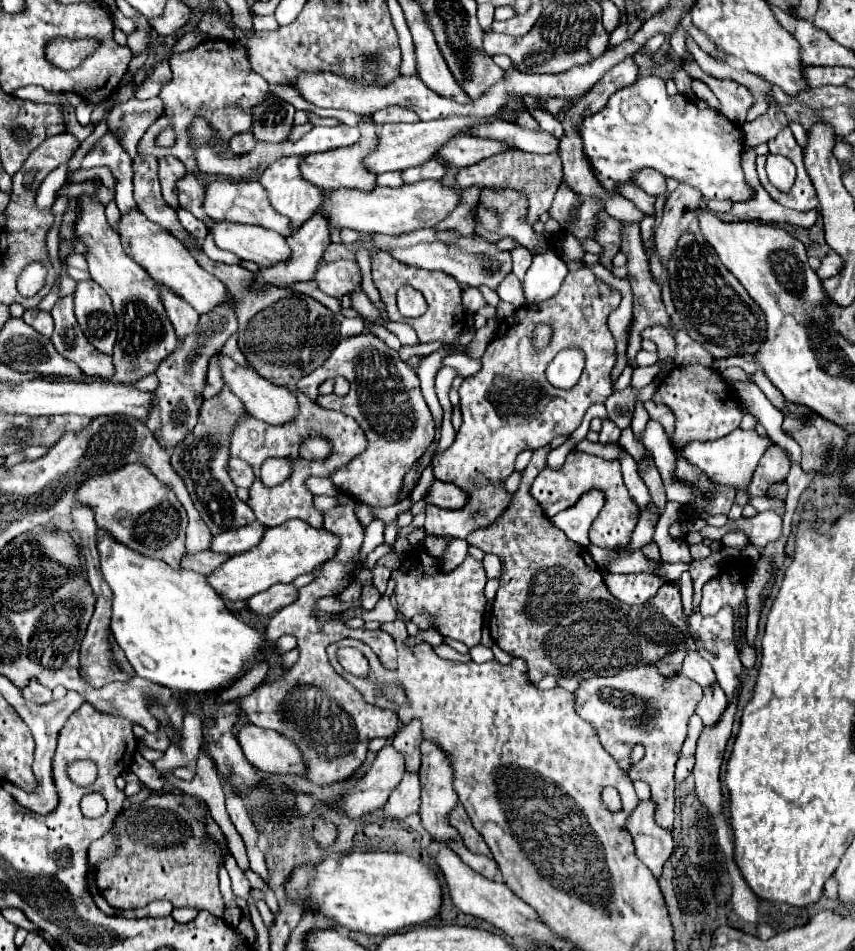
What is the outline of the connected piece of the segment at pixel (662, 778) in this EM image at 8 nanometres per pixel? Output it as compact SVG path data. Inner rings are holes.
M655 664L621 670L611 678L587 678L575 690L575 710L581 718L589 720L597 732L603 748L627 770L631 766L629 752L635 744L643 744L645 755L626 773L632 782L643 780L651 788L655 802L655 822L665 830L673 830L675 808L675 762L681 744L687 738L687 722L695 714L697 704L703 698L703 688L683 676L663 676Z

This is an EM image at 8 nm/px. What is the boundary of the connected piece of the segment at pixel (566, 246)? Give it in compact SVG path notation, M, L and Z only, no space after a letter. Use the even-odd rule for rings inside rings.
M567 234L561 242L561 254L565 260L581 260L581 256L585 254L579 240L573 234Z

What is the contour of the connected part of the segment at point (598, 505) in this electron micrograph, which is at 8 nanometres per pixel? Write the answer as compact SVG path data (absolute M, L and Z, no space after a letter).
M589 490L579 498L579 502L575 506L553 516L551 522L559 530L563 530L573 542L589 546L587 530L589 530L593 520L597 518L597 514L601 512L603 506L605 506L605 494L601 490Z

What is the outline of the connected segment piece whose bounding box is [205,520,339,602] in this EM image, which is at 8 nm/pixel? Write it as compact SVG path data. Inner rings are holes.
M287 520L281 526L265 528L263 542L253 546L251 550L231 556L227 562L223 562L217 570L207 574L207 584L225 600L237 602L247 600L257 592L267 590L273 584L289 584L299 574L309 574L319 564L331 560L337 552L339 538L335 538L327 530L317 530L309 526L303 520Z

